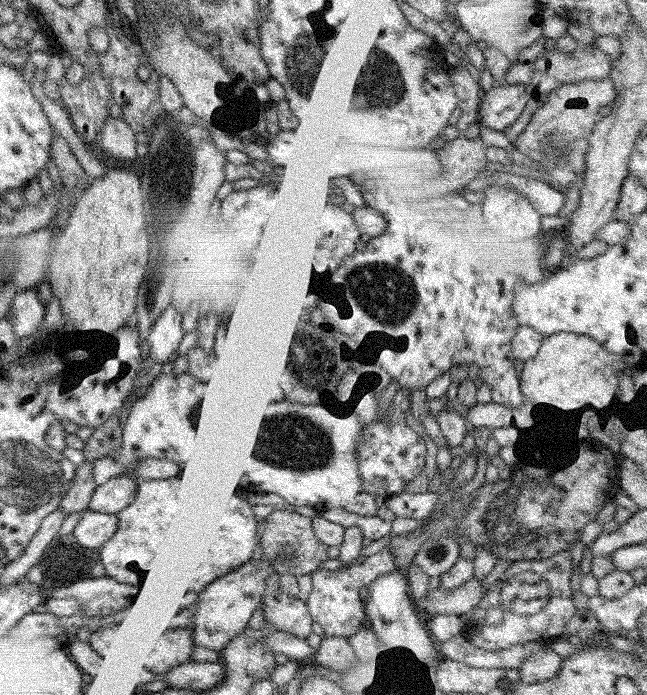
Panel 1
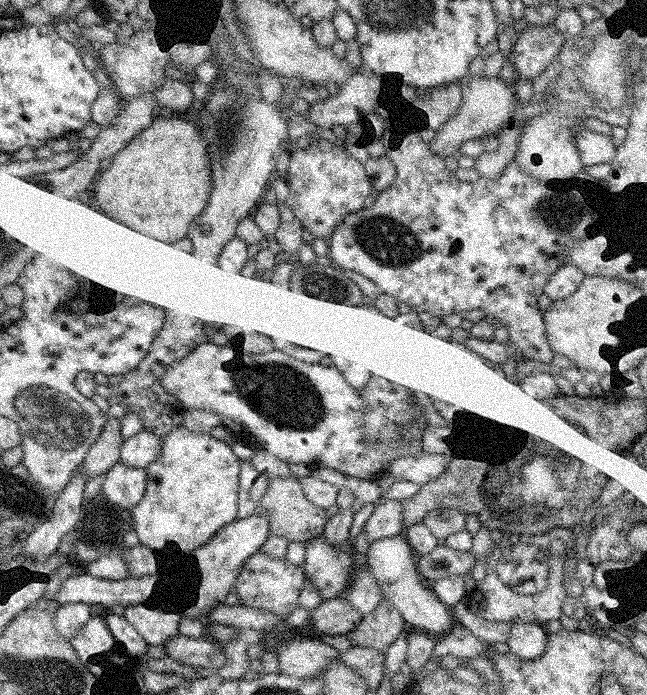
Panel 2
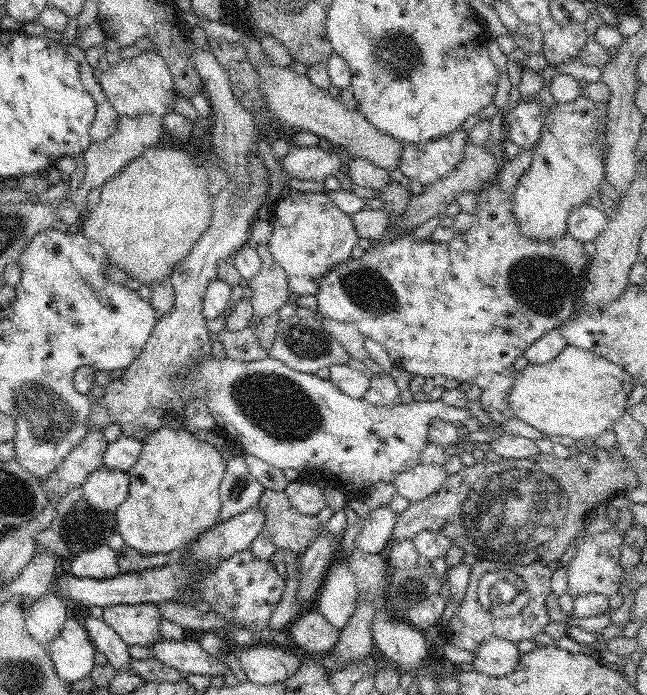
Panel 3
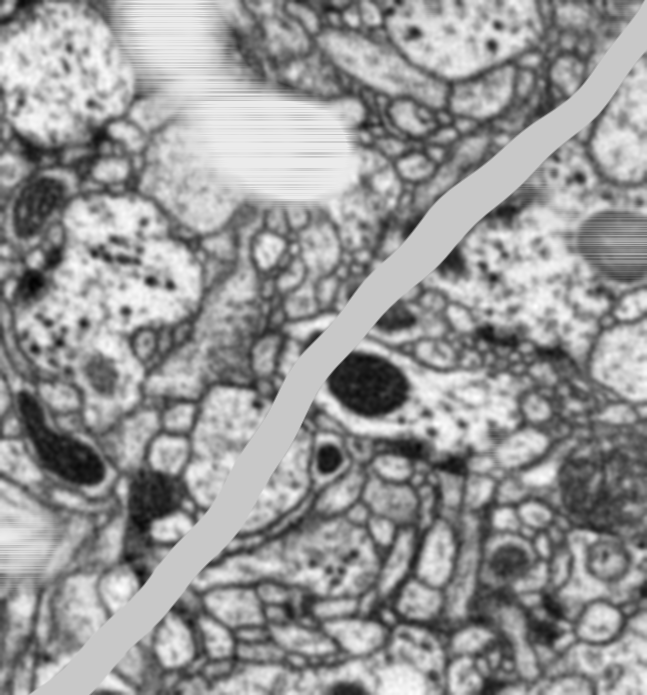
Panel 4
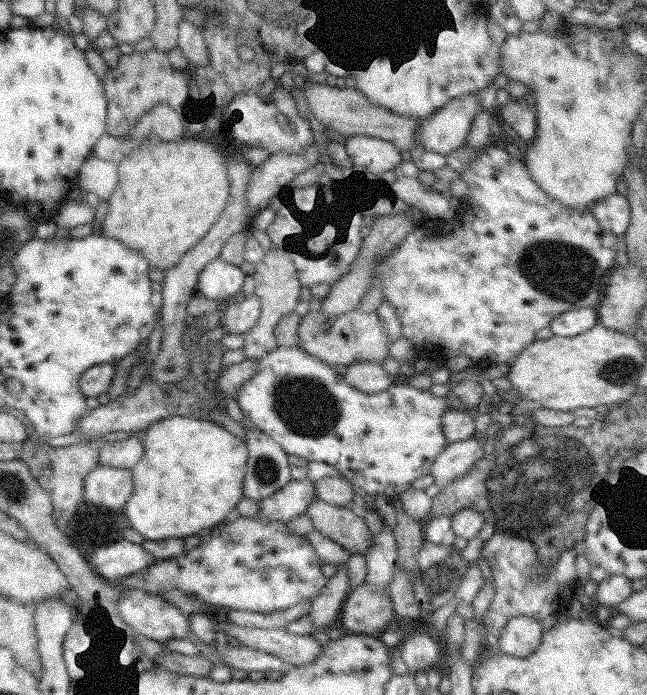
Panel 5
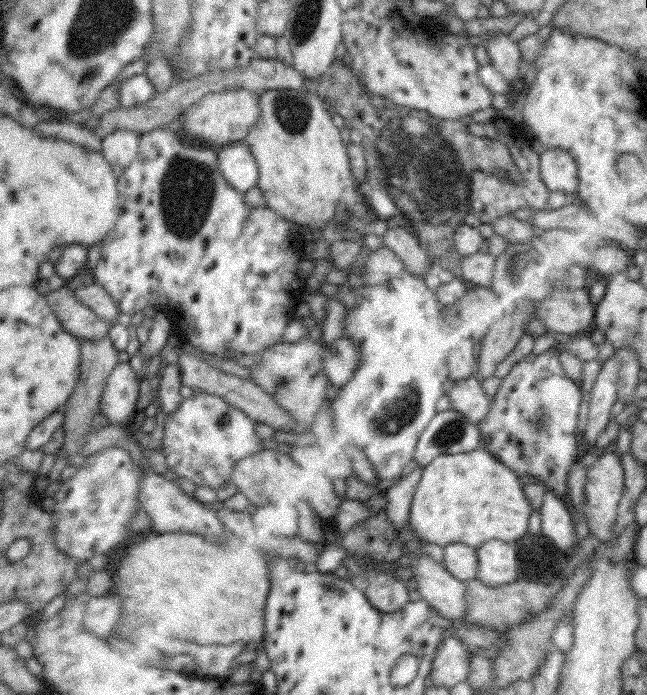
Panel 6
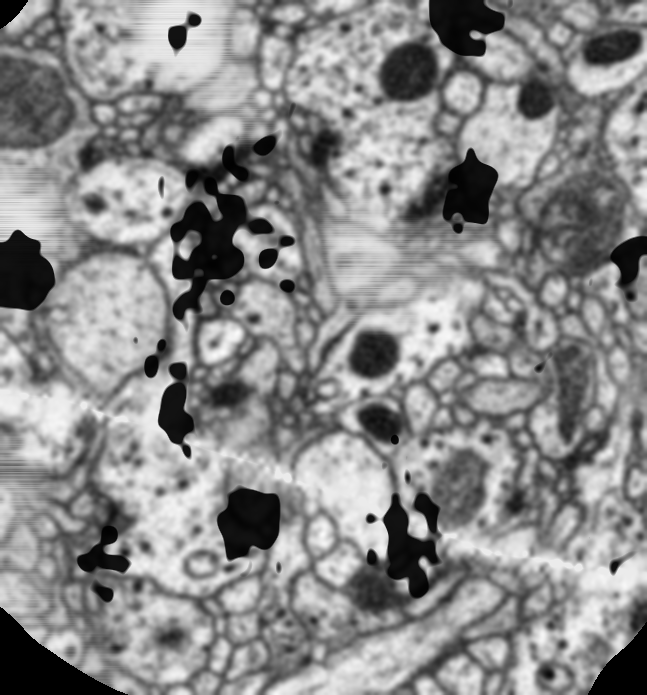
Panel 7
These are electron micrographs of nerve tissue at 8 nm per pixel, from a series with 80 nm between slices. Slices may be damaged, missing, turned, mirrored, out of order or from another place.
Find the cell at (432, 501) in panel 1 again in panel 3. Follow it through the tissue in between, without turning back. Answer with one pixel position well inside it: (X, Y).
(423, 482)

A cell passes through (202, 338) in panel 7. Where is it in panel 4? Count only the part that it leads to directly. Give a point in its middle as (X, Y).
(269, 246)

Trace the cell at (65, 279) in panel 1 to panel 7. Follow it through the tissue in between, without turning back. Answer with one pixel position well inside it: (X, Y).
(108, 315)

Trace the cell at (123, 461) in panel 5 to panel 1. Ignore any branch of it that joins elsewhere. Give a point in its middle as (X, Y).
(112, 497)

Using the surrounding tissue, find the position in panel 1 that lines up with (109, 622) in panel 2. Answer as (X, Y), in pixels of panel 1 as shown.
(75, 654)

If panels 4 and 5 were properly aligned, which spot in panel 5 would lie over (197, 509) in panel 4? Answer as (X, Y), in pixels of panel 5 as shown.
(139, 539)

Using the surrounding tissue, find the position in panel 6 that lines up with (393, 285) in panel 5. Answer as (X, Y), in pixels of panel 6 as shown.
(235, 359)

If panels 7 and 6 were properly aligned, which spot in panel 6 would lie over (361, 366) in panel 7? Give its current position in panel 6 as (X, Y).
(395, 419)

